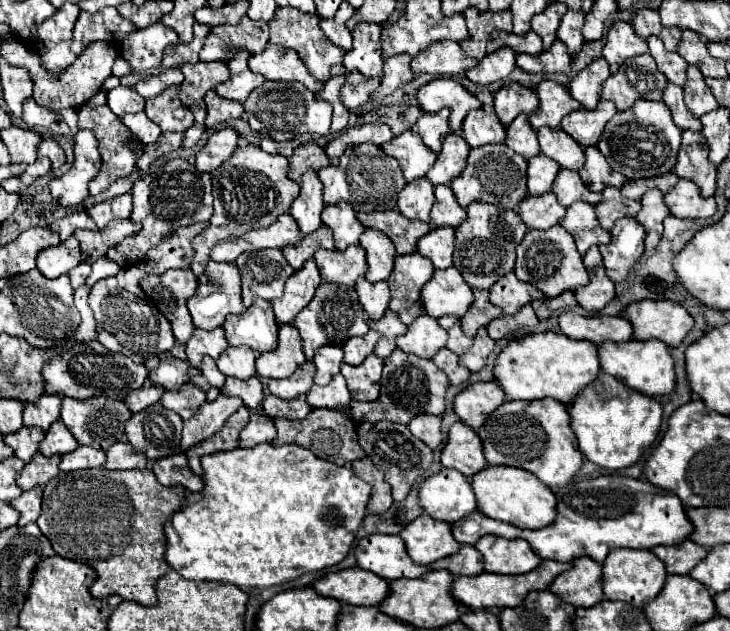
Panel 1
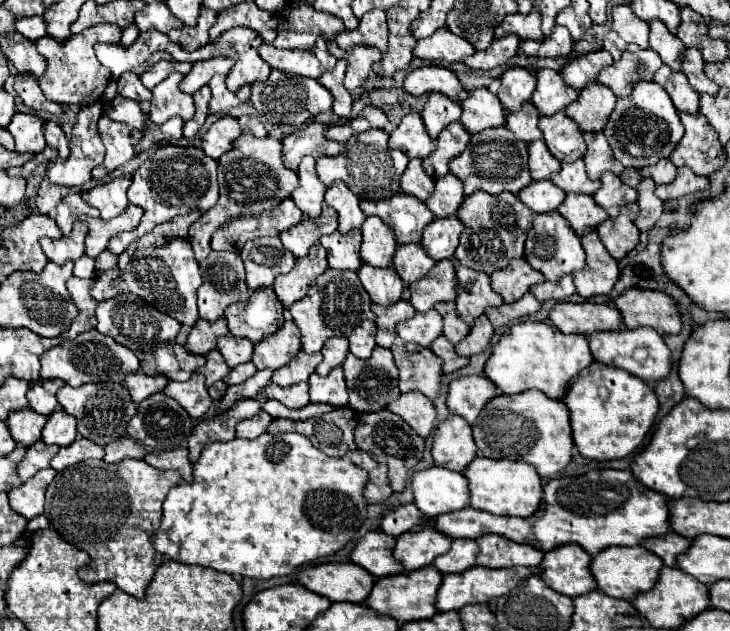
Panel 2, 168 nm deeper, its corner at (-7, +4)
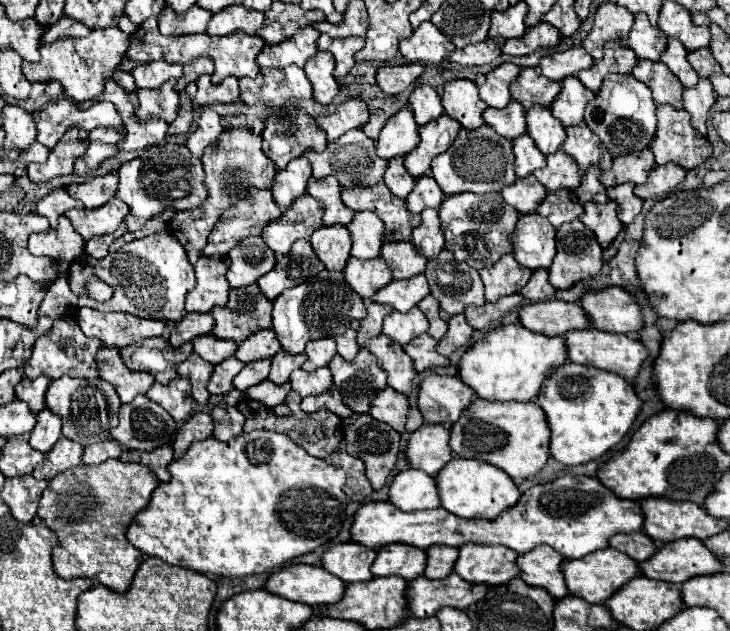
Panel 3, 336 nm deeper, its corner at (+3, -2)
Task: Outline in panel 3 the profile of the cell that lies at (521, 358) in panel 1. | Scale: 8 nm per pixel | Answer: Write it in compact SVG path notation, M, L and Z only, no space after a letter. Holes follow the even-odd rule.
M504 325L488 331L464 353L458 365L458 375L482 399L498 403L534 401L536 393L540 393L540 381L544 381L556 365L564 365L566 359L568 349L564 335L546 337L522 325Z

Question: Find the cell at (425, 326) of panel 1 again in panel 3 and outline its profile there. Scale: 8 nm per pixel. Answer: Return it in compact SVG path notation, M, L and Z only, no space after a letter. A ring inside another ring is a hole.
M418 307L410 309L408 313L394 311L392 315L384 317L382 333L398 341L400 345L408 345L408 341L416 339L426 331L428 331L428 319L424 317L424 313L420 313Z

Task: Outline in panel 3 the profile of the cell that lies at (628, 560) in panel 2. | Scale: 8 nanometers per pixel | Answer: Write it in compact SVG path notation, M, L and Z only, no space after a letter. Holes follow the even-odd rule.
M608 547L604 551L596 551L590 553L582 559L568 559L562 563L562 573L566 577L566 585L570 589L572 595L582 597L588 603L604 603L606 599L610 599L622 585L626 585L630 579L642 575L640 567L636 561L632 561L630 557L624 557L624 553Z

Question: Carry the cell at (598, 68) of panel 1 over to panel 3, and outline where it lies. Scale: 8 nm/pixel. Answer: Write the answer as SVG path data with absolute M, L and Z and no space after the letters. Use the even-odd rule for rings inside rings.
M574 47L568 51L546 55L540 61L540 71L550 81L562 83L564 77L576 75L576 73L580 73L580 69L590 69L590 65L594 65L594 59L588 57L584 47Z

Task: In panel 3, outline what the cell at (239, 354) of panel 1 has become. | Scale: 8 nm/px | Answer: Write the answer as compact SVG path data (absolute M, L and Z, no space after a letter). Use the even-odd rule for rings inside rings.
M212 335L196 337L196 341L192 341L192 345L194 345L194 351L212 365L226 361L228 357L234 357L234 353L238 349L238 345L234 341L220 341Z

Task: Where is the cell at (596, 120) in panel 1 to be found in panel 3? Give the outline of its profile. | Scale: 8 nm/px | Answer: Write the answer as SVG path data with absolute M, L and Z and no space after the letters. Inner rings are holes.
M566 77L562 83L562 91L558 93L556 101L552 101L552 115L562 121L564 127L584 123L584 109L588 101L592 101L596 93L580 83L578 77Z

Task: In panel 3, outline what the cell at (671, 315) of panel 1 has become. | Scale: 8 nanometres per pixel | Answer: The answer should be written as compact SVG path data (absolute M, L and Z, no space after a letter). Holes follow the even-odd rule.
M608 287L600 293L586 293L582 307L592 327L608 333L638 333L644 327L642 309L634 295L620 287Z

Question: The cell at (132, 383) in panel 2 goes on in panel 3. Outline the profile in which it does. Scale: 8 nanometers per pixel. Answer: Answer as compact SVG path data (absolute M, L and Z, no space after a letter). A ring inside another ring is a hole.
M104 347L102 351L98 351L98 367L100 377L114 385L122 403L132 401L140 393L148 393L150 385L154 383L154 377L150 373L128 371L120 359L120 351L112 347Z

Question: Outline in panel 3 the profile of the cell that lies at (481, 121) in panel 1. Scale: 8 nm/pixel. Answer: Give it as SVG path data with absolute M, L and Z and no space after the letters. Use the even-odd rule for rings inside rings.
M458 79L446 83L442 91L442 105L444 105L444 113L456 119L462 125L462 129L472 131L486 123L484 109L488 105L478 97L478 87L472 81Z

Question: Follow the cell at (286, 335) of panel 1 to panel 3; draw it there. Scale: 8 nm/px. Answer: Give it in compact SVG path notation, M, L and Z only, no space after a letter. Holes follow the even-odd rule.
M262 329L262 331L254 333L252 337L248 337L246 341L242 341L238 345L238 351L234 357L240 359L242 363L252 363L252 361L260 361L260 359L272 359L276 355L276 351L280 351L276 333L272 333L272 329Z

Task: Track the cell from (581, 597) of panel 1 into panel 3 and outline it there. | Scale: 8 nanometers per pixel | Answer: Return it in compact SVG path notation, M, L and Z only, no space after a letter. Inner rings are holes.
M540 545L518 557L518 567L522 571L520 577L532 587L546 589L554 599L568 595L562 563L564 557L560 557L560 553L548 545Z

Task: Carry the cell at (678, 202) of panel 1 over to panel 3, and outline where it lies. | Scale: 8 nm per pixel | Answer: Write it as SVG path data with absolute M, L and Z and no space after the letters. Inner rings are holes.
M658 165L652 169L648 181L644 185L636 185L634 193L640 199L654 199L670 195L682 181L686 179L686 171L680 165Z

